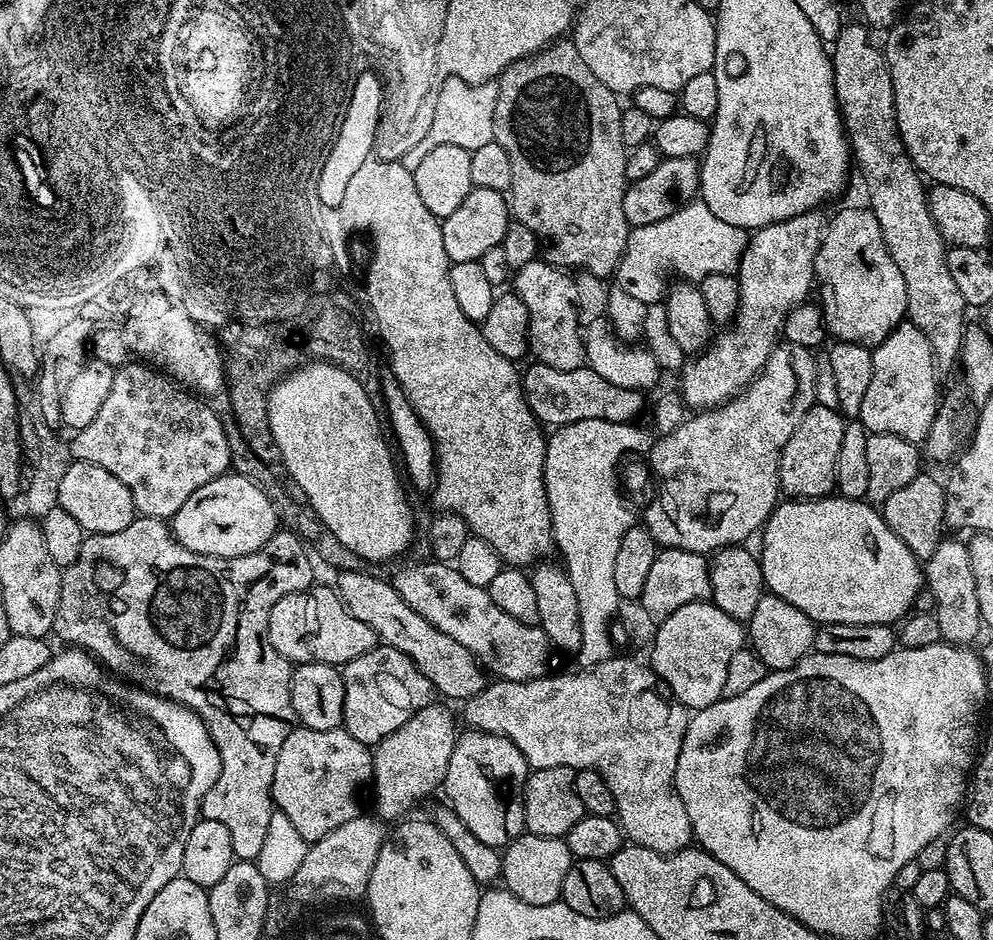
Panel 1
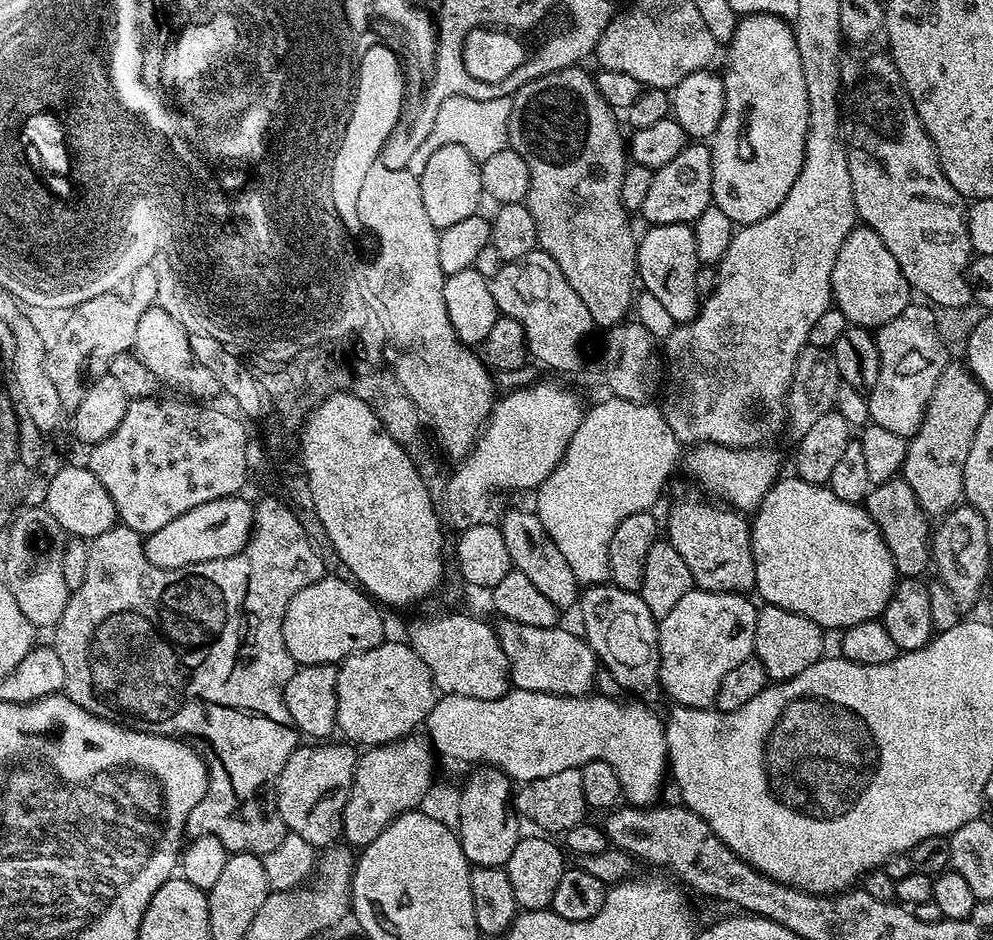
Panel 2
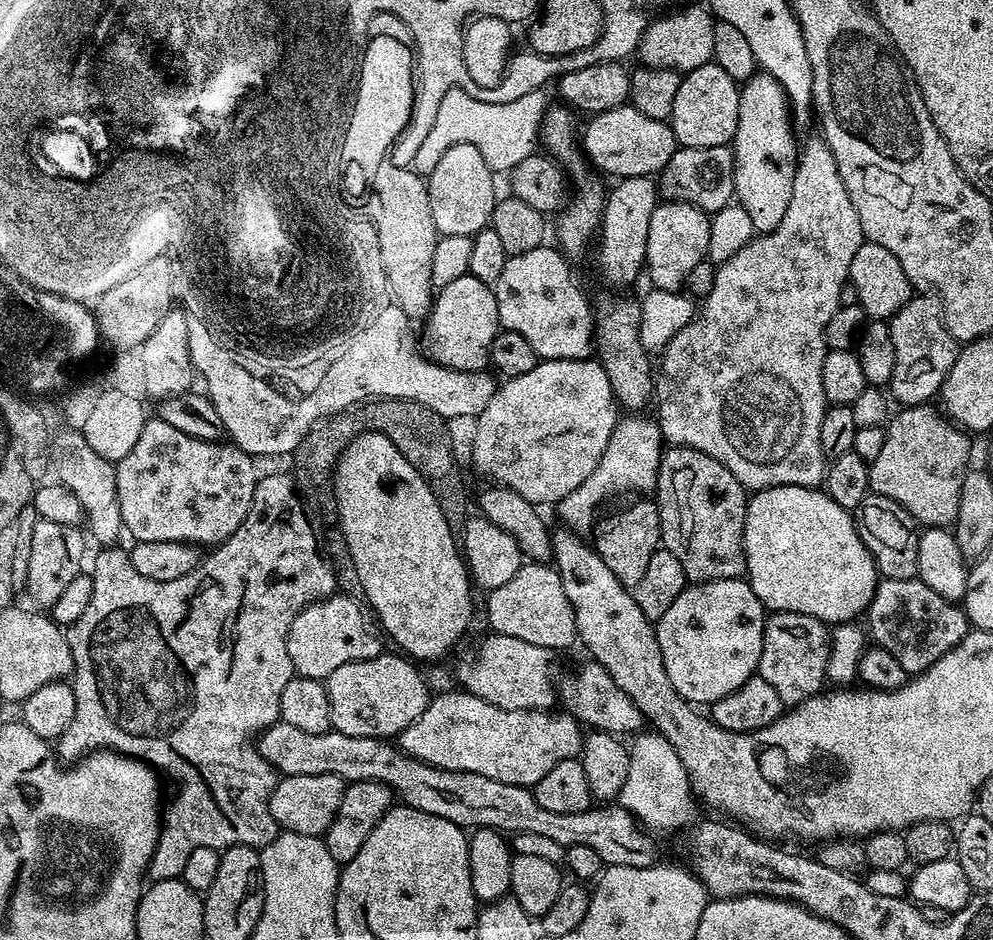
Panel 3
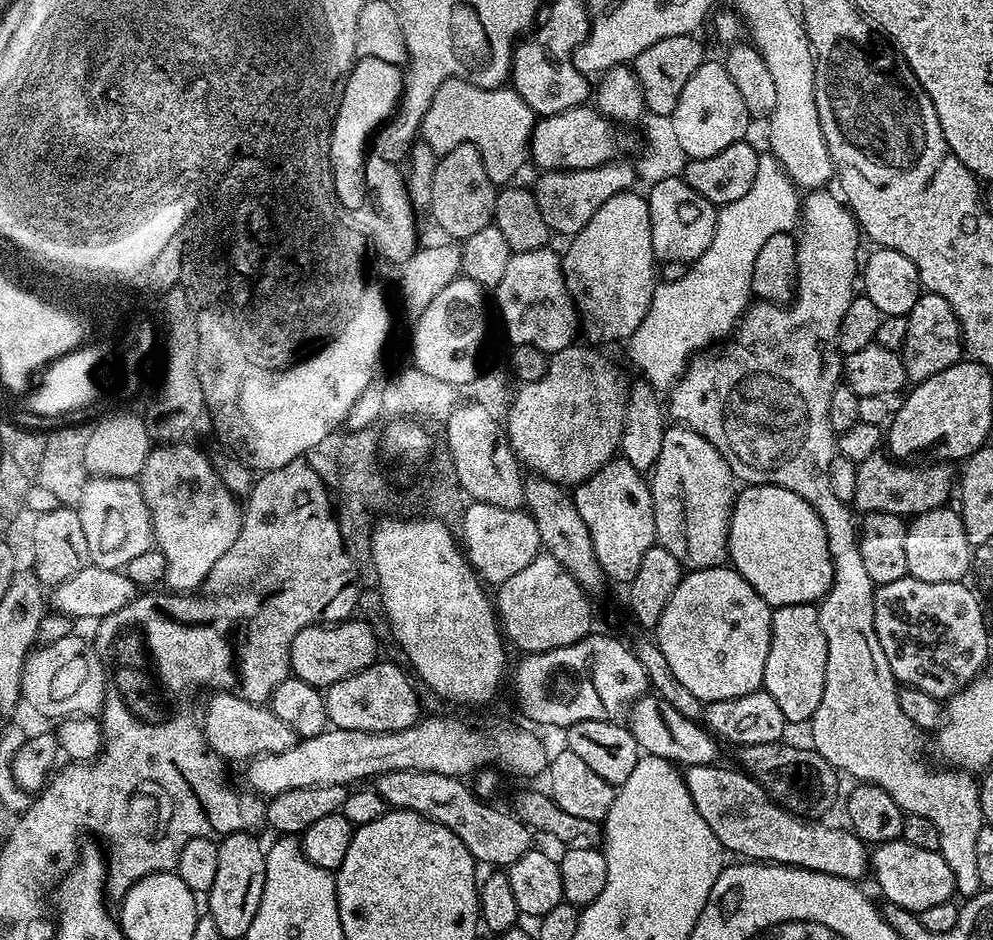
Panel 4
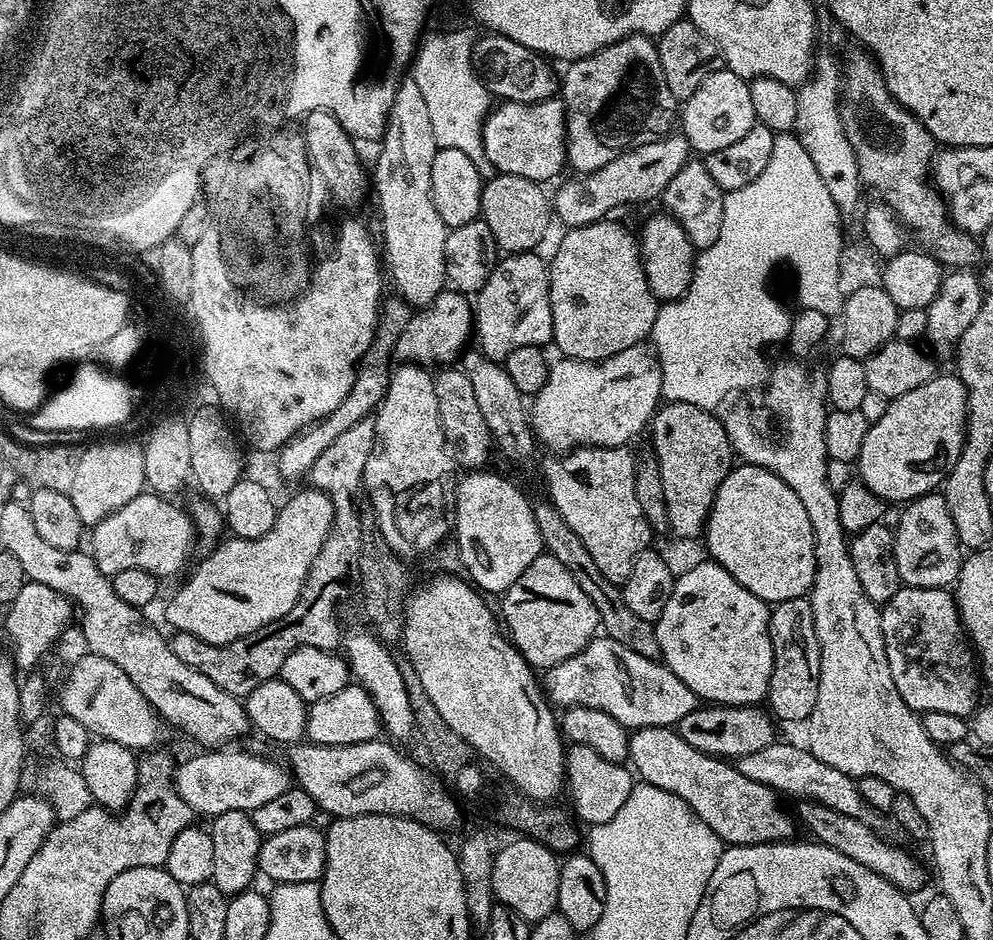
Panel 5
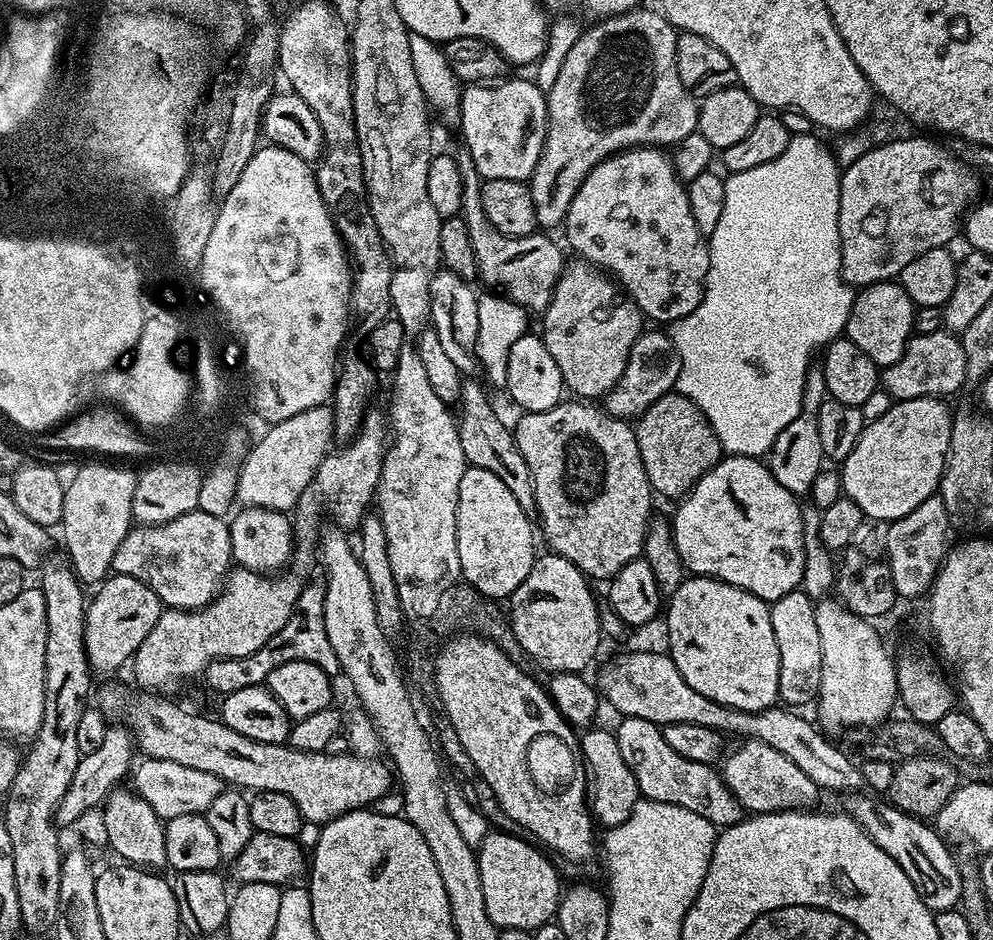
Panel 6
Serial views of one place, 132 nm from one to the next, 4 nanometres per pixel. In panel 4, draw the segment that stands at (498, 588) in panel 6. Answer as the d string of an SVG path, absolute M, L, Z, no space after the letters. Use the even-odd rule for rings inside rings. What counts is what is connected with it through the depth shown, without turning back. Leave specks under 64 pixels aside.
M475 502L469 503L465 510L462 548L469 564L476 569L476 575L493 586L504 584L506 578L514 578L518 570L530 566L530 562L534 562L534 558L542 552L538 526L527 511Z

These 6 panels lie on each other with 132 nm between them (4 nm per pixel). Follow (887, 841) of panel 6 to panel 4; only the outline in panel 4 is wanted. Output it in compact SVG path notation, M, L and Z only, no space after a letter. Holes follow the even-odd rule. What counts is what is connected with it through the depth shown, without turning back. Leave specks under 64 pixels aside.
M649 694L637 700L627 709L627 716L626 726L630 734L634 734L641 753L669 760L677 766L706 766L721 759L721 745L716 738L697 721L683 717L656 694Z

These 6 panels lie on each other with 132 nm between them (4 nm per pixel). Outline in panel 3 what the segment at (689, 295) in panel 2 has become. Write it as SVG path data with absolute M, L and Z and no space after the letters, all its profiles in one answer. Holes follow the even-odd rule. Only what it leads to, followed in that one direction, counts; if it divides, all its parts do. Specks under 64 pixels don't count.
M682 202L657 203L654 214L650 214L650 234L646 238L644 259L646 276L652 279L651 287L679 293L688 283L690 270L706 259L711 246L709 213Z

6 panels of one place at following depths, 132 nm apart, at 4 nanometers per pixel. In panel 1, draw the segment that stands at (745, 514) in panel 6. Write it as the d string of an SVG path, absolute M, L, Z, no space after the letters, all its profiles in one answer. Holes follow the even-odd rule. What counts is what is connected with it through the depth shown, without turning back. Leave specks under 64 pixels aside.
M839 494L821 496L818 500L785 499L777 503L768 516L763 536L758 559L765 589L790 602L790 606L798 606L798 610L817 625L834 622L895 625L913 611L916 596L925 583L921 561L910 554L906 542L886 526L883 515L864 500L848 500Z

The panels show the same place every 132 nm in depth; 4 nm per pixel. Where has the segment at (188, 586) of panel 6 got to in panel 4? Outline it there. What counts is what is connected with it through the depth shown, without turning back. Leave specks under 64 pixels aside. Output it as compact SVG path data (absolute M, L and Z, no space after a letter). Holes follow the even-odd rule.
M88 478L81 488L81 500L75 509L82 522L82 534L86 534L88 560L93 565L123 570L136 555L154 547L151 516L135 479Z

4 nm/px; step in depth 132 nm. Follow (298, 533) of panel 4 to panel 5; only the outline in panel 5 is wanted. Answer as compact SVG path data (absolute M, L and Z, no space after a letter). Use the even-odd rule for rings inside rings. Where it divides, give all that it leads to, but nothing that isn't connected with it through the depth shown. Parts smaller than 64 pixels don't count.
M369 418L362 422L357 422L355 426L350 426L350 430L344 431L339 438L334 438L334 442L330 446L326 446L326 450L322 450L322 454L318 454L318 462L314 462L314 466L308 472L307 479L310 481L311 487L327 494L336 513L334 514L334 522L332 523L332 532L326 538L322 550L318 550L318 554L310 566L310 574L304 583L306 586L314 586L316 588L330 584L334 580L340 580L344 576L346 576L346 583L348 583L357 575L359 570L359 554L362 550L362 534L366 528L363 523L360 524L360 516L356 513L356 504L352 501L352 491L355 490L356 484L358 488L358 485L364 479L366 458L370 458L370 450L374 450L375 437L374 419Z

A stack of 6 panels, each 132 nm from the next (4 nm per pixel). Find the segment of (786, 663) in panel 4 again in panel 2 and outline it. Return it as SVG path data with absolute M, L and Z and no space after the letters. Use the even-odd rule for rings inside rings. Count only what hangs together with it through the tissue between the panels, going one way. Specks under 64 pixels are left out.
M769 604L761 607L756 613L754 655L762 662L762 666L766 666L769 681L789 680L794 678L794 674L802 674L806 666L818 662L825 655L824 636L826 636L825 629L810 622L810 618Z

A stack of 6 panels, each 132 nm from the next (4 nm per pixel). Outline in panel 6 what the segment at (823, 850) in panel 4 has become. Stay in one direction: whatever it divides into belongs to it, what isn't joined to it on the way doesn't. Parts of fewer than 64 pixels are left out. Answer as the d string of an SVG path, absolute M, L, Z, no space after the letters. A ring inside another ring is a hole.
M625 716L619 722L621 724L614 728L618 750L622 750L622 758L626 761L626 766L630 766L630 774L634 774L643 799L694 810L694 814L706 818L706 822L716 825L720 830L729 828L742 819L738 798L730 794L723 776L713 765L682 758L682 754L677 754L667 744L663 727L654 722L646 722L646 718Z

